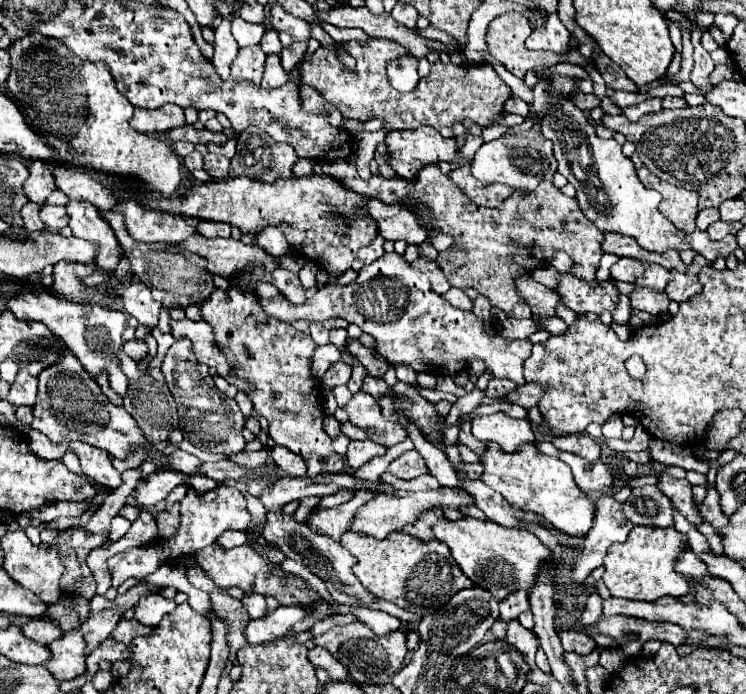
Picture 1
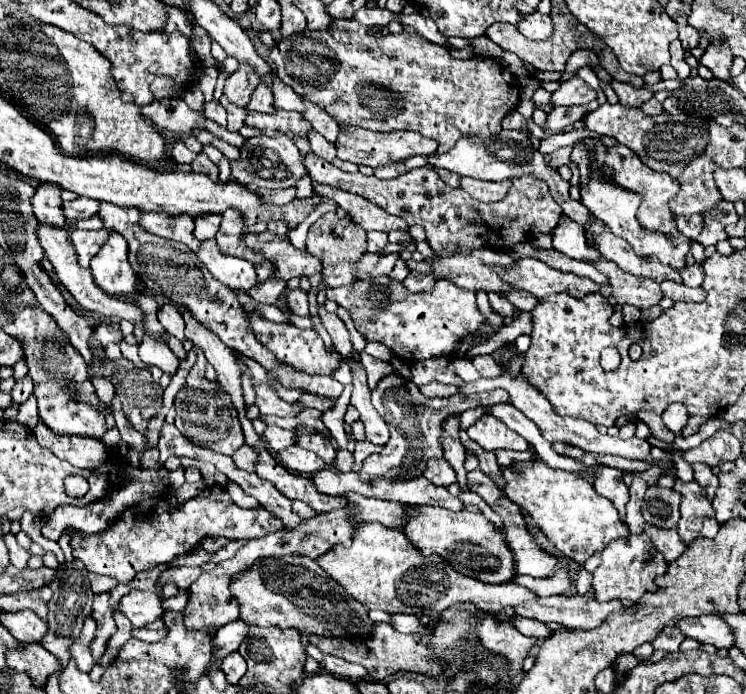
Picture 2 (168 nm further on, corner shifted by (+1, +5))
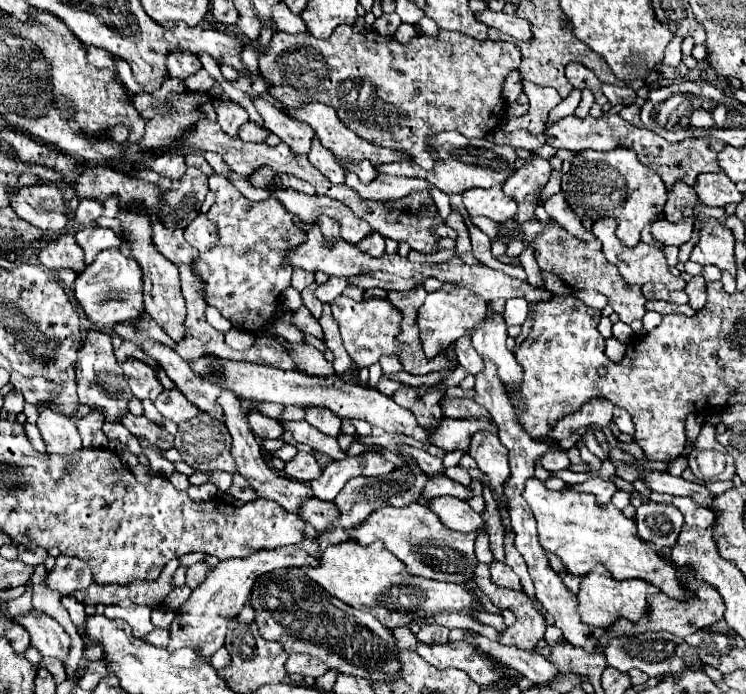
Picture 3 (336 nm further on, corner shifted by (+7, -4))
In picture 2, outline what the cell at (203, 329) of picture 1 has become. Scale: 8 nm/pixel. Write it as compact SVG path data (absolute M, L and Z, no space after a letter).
M260 385L256 389L256 393L258 393L258 397L256 397L258 399L258 409L260 409L262 415L276 415L276 417L294 417L296 415L296 411L292 409L292 405L286 403L286 401L282 401L274 393L272 387Z

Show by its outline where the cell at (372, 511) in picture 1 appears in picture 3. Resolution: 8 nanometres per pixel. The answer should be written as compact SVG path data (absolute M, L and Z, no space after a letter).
M298 544L282 546L276 550L254 550L250 556L244 558L228 558L218 562L208 574L206 580L192 590L192 596L176 610L176 618L170 624L170 644L168 650L178 648L196 648L202 656L210 658L218 648L224 646L224 636L228 626L236 620L240 610L244 608L248 594L252 590L254 580L260 574L266 574L276 568L290 568L290 566L320 566L320 558L306 554Z

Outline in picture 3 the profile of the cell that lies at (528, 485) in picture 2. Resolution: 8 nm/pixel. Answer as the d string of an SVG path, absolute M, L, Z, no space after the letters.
M528 478L522 496L530 504L532 514L538 522L538 538L542 548L550 554L560 556L570 574L584 576L594 568L596 562L602 562L616 580L640 578L654 584L670 598L692 596L692 592L680 586L674 564L664 560L652 546L640 540L640 536L636 534L636 524L626 518L614 504L600 506L596 498L592 498L592 494L582 494L572 488L550 490L540 478Z

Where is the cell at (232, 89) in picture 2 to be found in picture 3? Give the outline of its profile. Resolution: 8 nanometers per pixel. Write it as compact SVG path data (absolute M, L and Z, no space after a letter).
M224 98L218 100L216 114L218 114L218 126L220 126L228 136L236 136L240 124L244 124L244 122L248 120L246 108L242 108L242 106L236 104L236 102L224 100Z

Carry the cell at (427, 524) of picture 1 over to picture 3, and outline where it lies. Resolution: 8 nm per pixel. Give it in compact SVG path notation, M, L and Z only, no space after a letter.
M312 498L308 506L304 506L304 514L300 514L306 522L310 522L316 530L328 530L332 528L334 520L340 518L336 506L332 502L324 502L318 498Z

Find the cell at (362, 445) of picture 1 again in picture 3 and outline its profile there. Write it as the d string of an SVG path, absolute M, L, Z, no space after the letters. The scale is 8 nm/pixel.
M362 452L358 458L362 458L362 474L364 476L382 476L388 474L390 470L394 470L394 464L386 462L380 454L372 454L372 452Z

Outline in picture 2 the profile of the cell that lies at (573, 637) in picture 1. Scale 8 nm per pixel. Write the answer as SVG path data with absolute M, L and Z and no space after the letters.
M515 615L513 623L517 630L527 637L534 637L538 641L543 641L550 636L550 629L536 619L529 619Z

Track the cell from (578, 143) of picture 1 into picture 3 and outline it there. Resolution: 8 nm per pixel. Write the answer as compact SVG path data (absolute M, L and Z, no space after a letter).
M598 218L598 220L594 220L592 232L594 232L596 238L602 242L602 252L604 252L604 256L606 256L606 260L618 266L620 274L626 278L628 284L640 284L640 286L642 286L642 284L646 284L646 282L662 282L668 290L684 290L686 282L670 272L670 266L668 266L668 262L666 262L664 250L660 250L660 248L650 246L650 244L644 242L640 242L636 248L628 248L628 246L624 246L624 244L616 238L616 234L614 234L614 232L616 232L616 218Z

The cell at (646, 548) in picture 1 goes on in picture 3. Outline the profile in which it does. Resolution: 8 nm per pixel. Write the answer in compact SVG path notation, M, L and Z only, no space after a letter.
M600 564L592 570L592 574L586 574L582 578L580 592L578 592L578 602L580 602L578 612L580 612L582 622L592 624L592 626L600 626L600 628L610 626L620 616L624 616L632 622L638 622L648 612L646 596L654 594L654 592L658 592L658 590L644 580L614 580L612 574L608 572L608 568L604 564Z

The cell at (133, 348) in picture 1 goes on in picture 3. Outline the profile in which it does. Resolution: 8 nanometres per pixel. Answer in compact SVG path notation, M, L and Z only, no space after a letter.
M126 358L122 362L122 370L124 370L124 378L128 386L132 388L132 394L138 400L144 400L144 398L156 400L156 396L162 392L162 384L148 364L136 358Z

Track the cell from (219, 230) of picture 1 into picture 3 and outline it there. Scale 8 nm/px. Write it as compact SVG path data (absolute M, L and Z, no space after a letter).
M198 214L184 230L188 244L192 244L198 252L210 250L218 242L216 226L206 218L206 214Z

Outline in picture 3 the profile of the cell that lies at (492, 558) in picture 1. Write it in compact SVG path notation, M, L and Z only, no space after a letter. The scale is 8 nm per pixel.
M418 502L404 508L394 508L394 506L378 508L362 522L362 526L350 528L348 534L352 540L364 546L382 540L386 550L390 550L406 564L408 574L442 580L442 582L454 582L454 584L468 584L474 580L474 572L468 566L466 556L474 556L476 532L464 534L464 532L448 530L440 522L440 518L436 518L436 514L432 514L426 506Z

